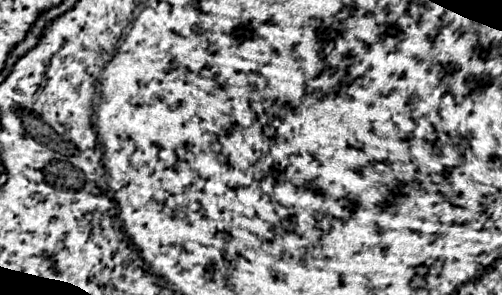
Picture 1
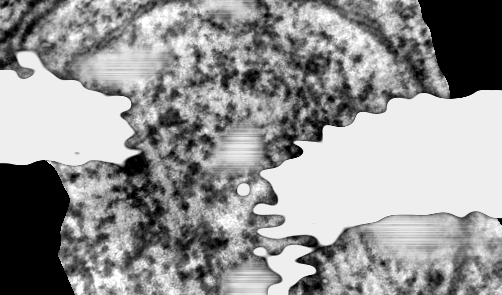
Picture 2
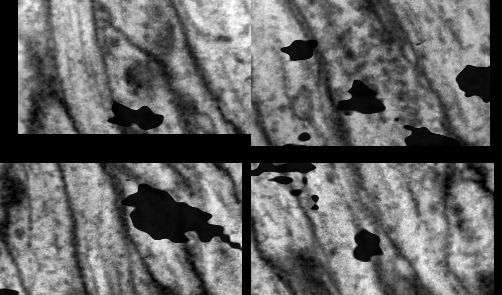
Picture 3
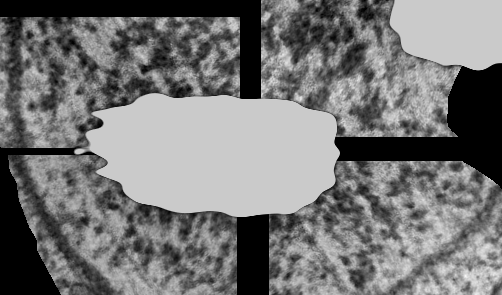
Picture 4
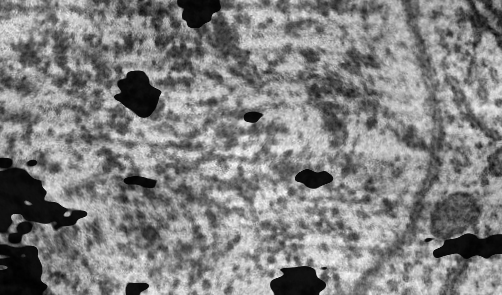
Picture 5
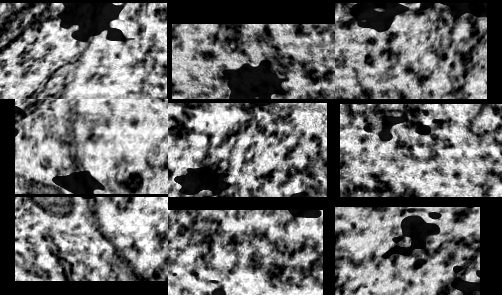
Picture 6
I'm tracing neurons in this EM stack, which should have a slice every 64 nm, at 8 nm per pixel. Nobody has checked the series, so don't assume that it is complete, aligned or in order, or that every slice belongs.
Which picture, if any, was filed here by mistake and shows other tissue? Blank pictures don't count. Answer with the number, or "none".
3

